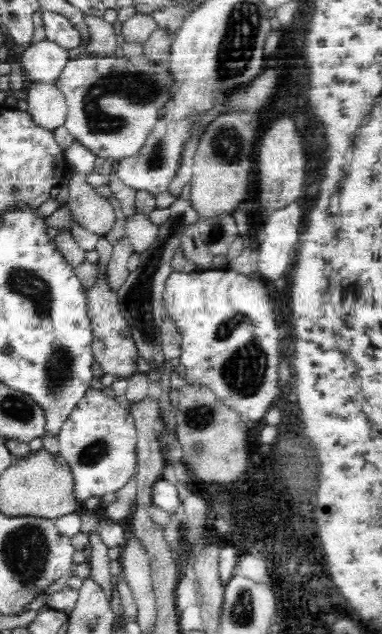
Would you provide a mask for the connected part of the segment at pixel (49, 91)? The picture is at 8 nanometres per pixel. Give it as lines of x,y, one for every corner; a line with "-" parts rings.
30,83
27,111
40,127
52,131
65,123
68,106
64,94
54,83

